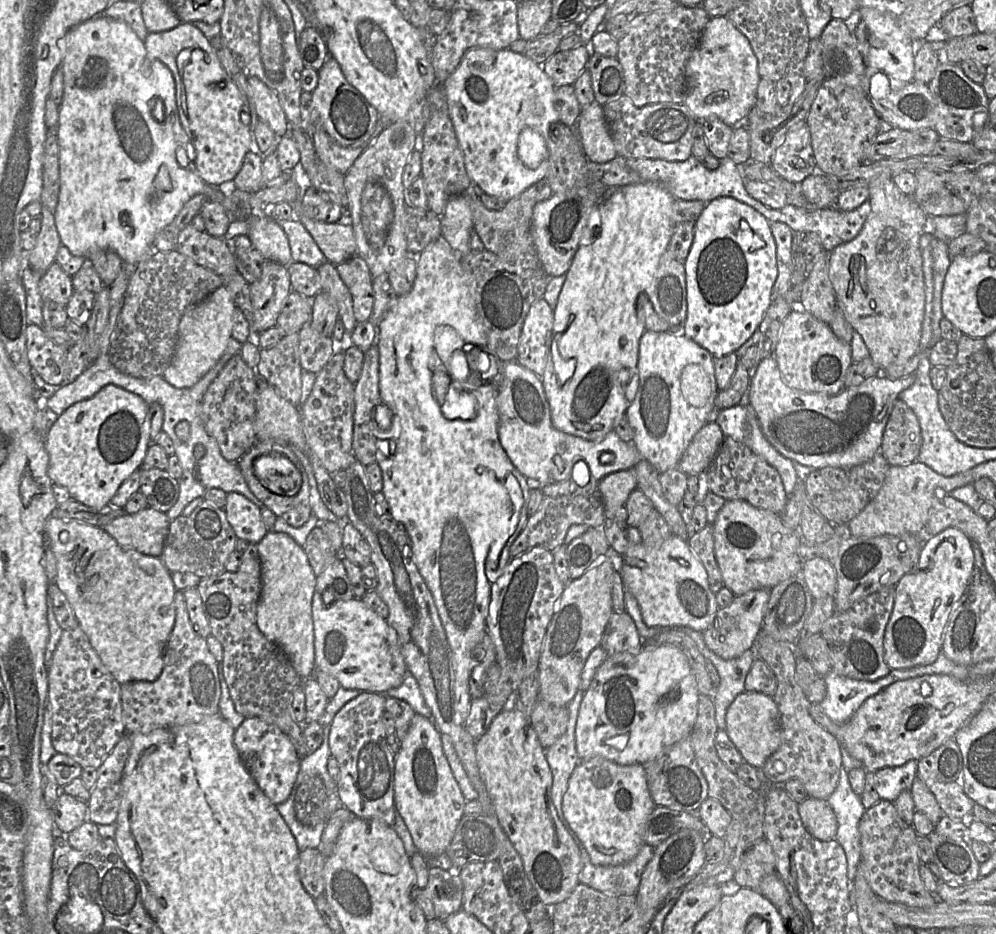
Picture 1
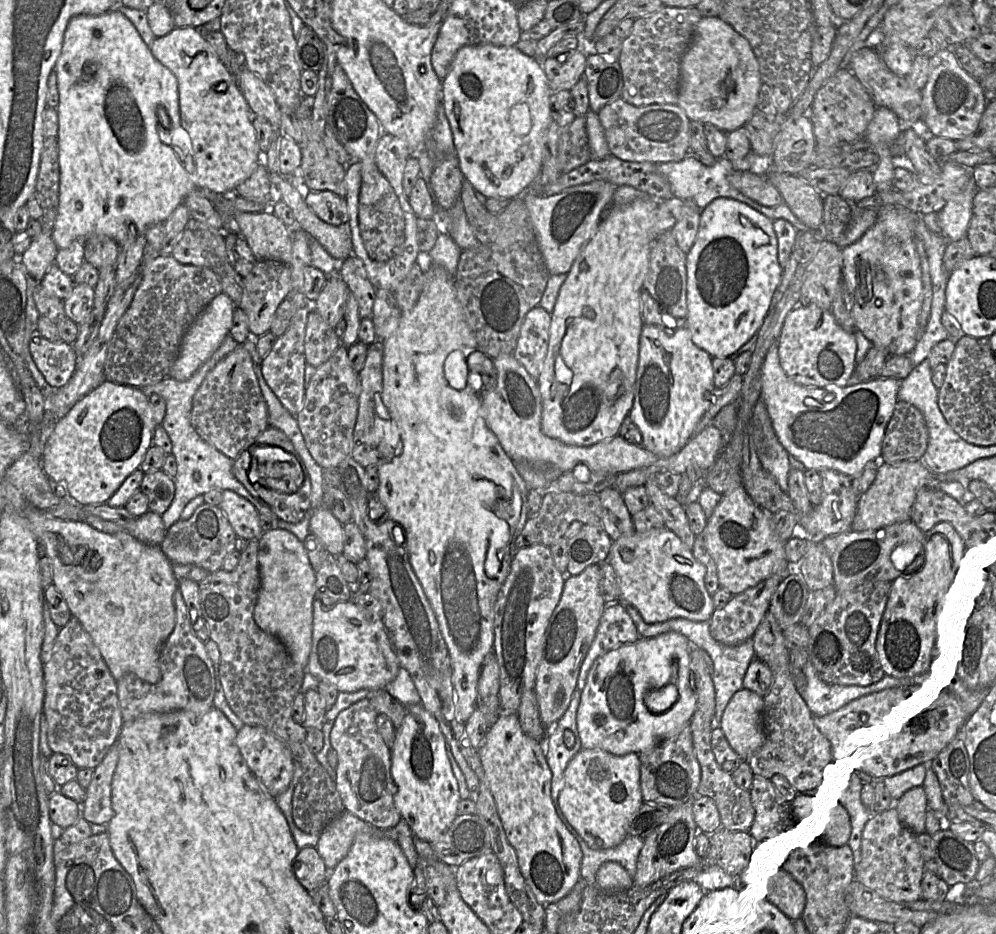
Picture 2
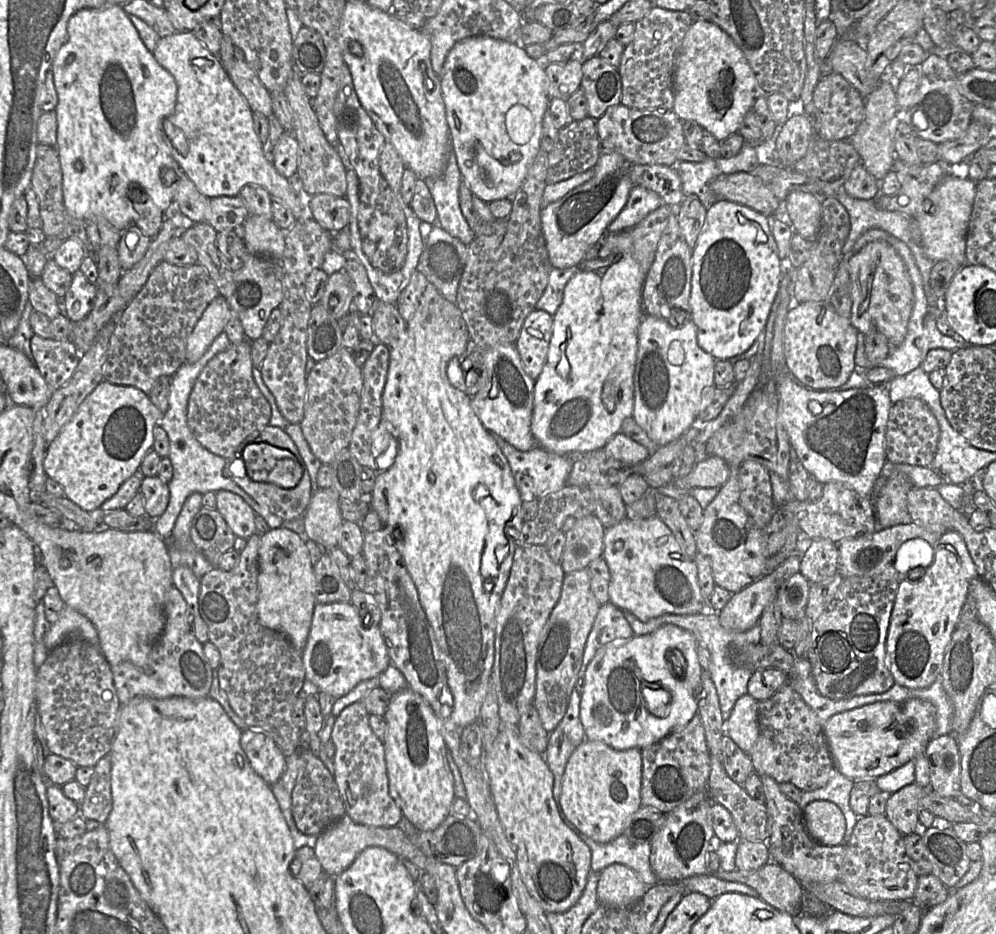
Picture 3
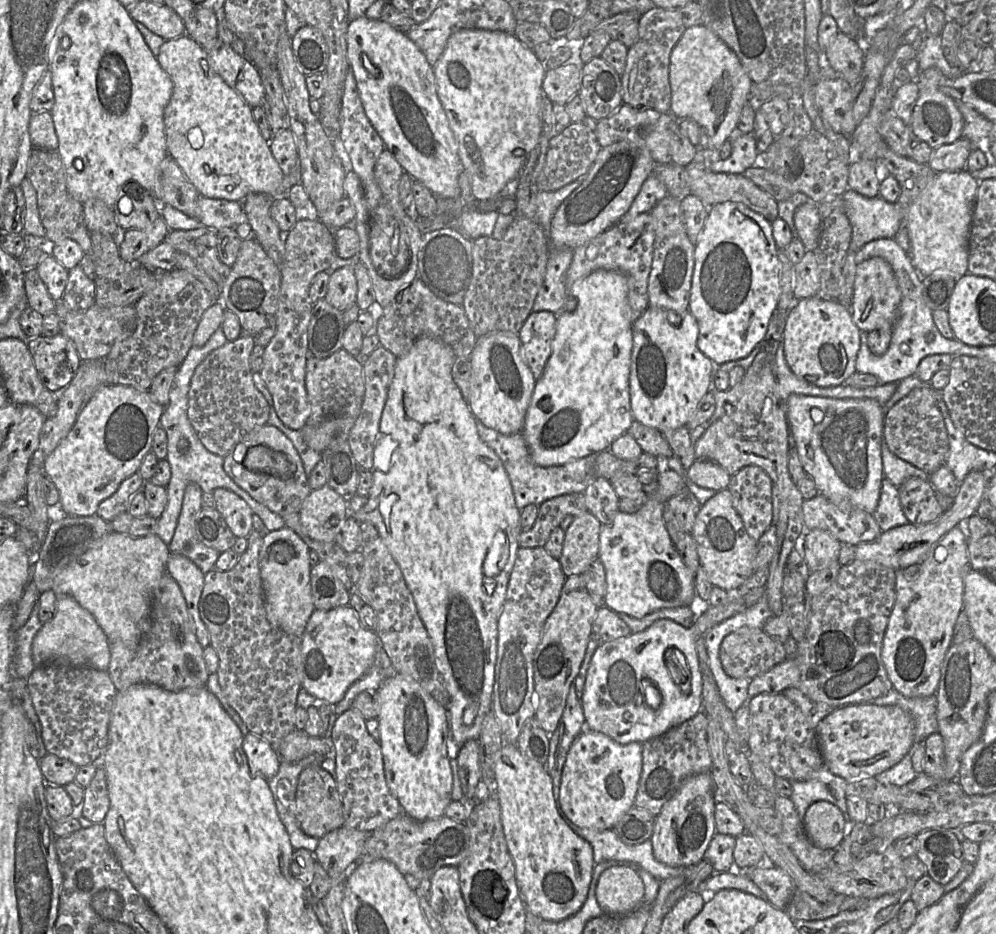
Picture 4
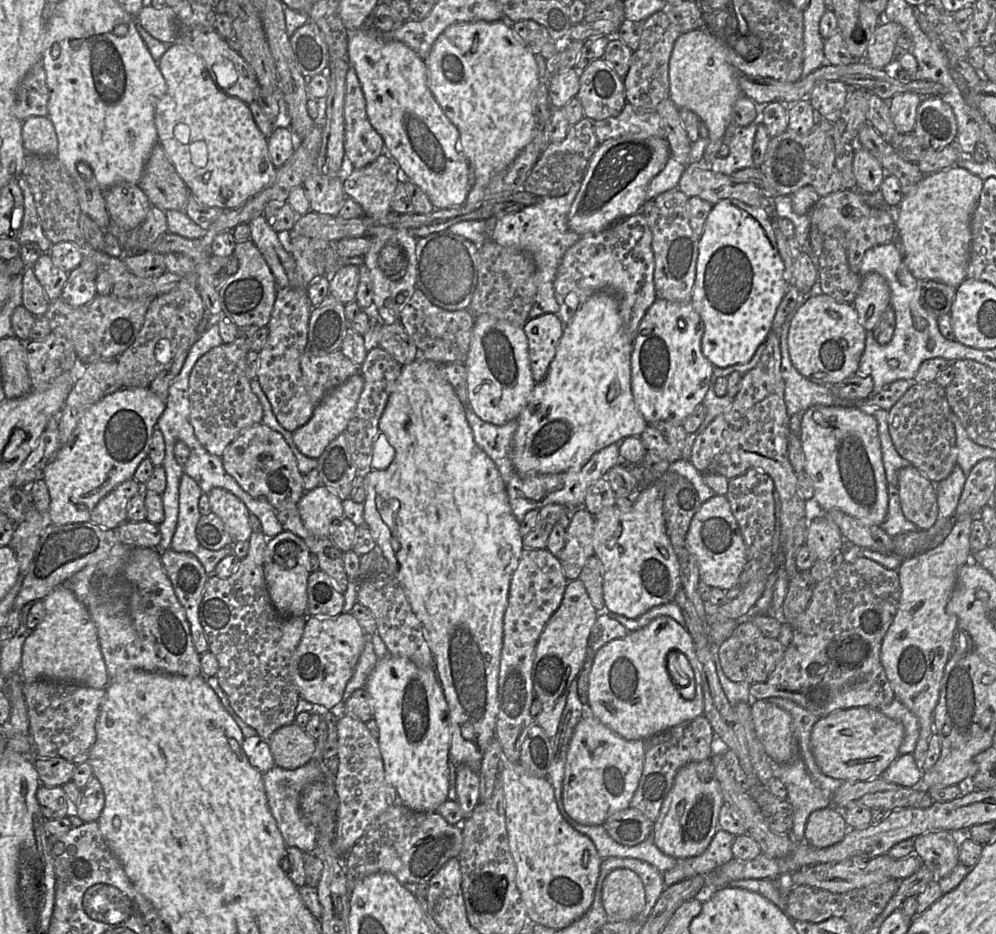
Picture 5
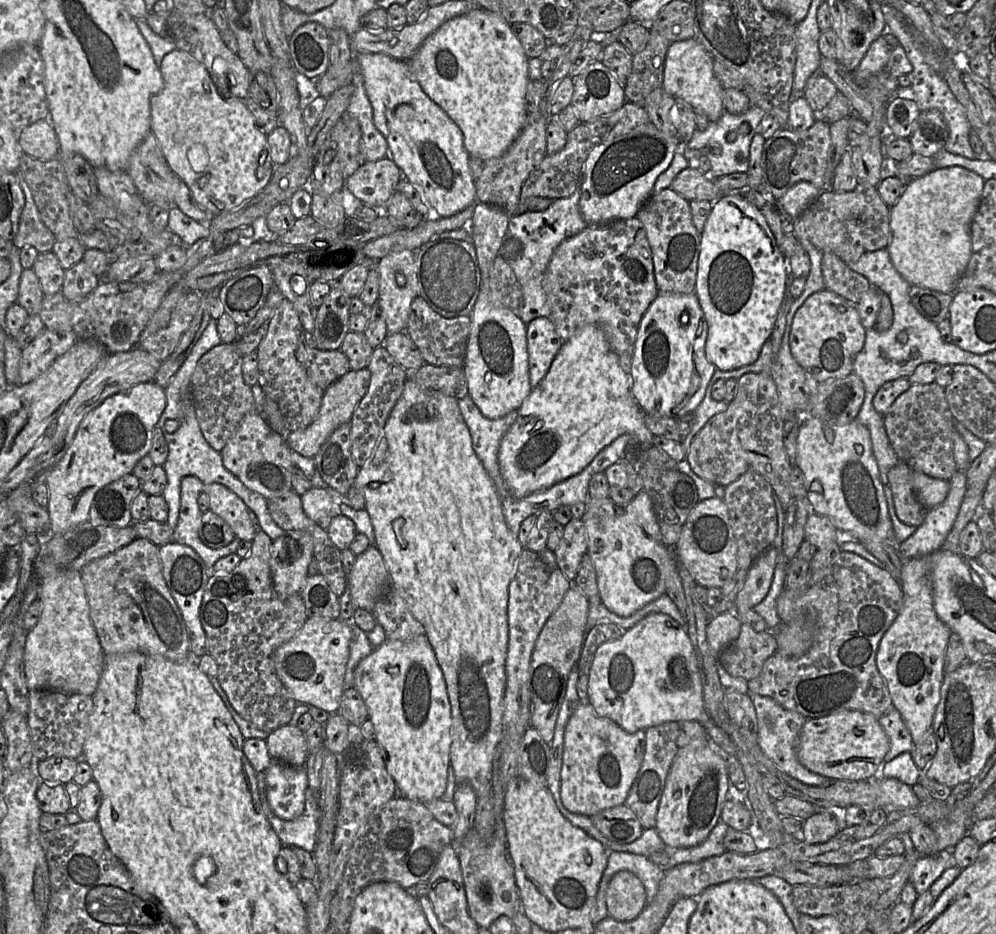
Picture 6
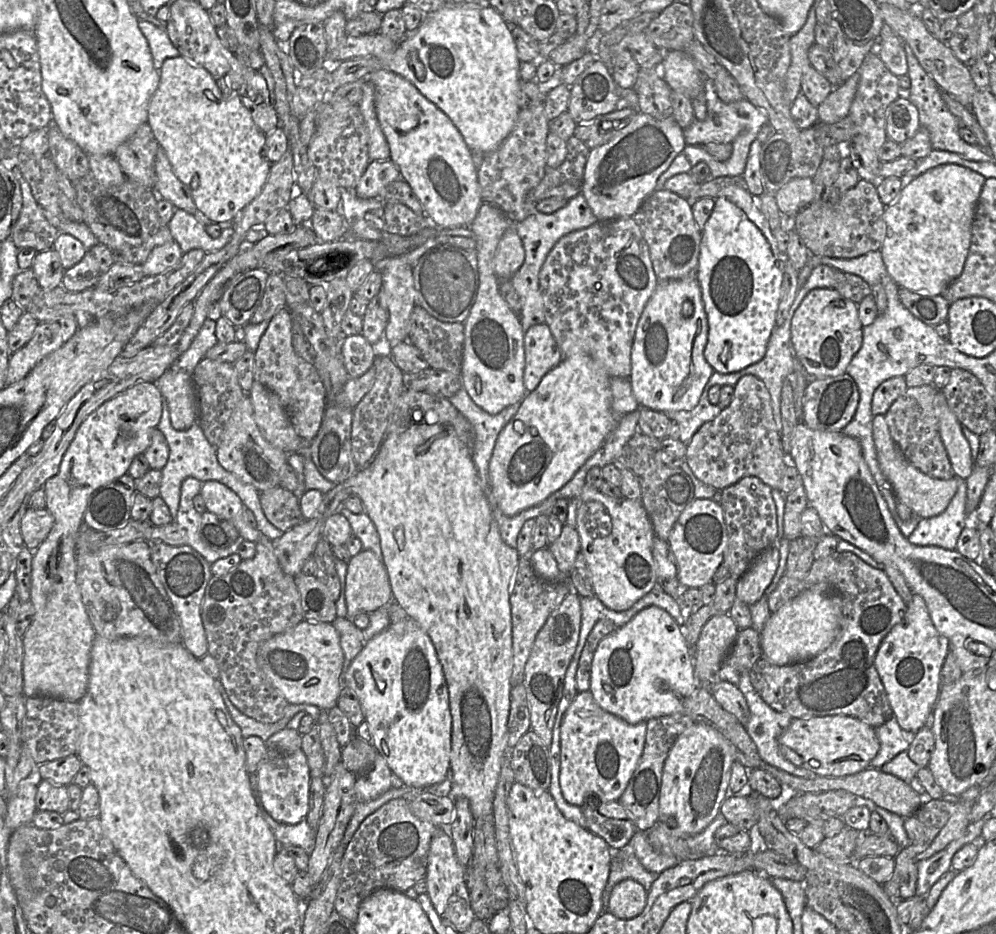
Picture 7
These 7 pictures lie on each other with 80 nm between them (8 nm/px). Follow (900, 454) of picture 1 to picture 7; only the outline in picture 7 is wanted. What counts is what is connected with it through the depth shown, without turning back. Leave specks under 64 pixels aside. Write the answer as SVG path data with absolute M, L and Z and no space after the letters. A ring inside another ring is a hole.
M933 384L907 387L885 414L889 432L905 458L922 473L937 479L955 477L946 449L940 437L939 419L935 408L938 390Z

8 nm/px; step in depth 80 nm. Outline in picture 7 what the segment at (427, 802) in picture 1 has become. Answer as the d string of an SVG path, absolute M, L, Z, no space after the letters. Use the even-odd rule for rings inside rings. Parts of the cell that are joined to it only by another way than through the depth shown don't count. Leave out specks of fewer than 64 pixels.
M388 626L384 631L366 642L360 653L352 660L347 672L344 674L342 684L343 686L351 688L357 694L365 720L369 725L371 744L385 759L392 773L401 779L406 786L423 788L441 783L446 779L450 769L452 735L452 716L449 705L449 693L442 665L437 657L435 647L425 631L418 627L414 631L408 631L405 634L397 634L390 626Z

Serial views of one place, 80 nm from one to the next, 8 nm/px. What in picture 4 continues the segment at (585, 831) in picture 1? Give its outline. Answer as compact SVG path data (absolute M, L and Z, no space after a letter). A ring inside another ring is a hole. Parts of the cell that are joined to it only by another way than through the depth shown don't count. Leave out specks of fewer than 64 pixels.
M588 728L572 744L563 767L559 801L567 818L580 828L611 830L632 807L642 773L640 742L620 744Z

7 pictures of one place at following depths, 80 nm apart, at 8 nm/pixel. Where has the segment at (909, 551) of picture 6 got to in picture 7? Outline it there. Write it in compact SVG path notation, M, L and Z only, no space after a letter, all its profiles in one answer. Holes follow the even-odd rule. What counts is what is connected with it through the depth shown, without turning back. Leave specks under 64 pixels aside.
M962 480L948 507L937 516L919 519L908 541L918 546L956 550L958 538L971 519L966 512L966 493L967 483Z

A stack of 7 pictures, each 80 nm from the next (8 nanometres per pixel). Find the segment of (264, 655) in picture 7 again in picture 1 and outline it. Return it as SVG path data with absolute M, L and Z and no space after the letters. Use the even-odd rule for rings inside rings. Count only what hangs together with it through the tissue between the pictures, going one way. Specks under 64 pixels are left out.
M315 591L312 598L312 619L314 630L314 646L315 646L315 665L316 669L321 669L333 677L335 677L340 686L345 689L358 690L361 692L370 692L378 694L386 694L386 692L392 688L399 687L405 678L407 667L404 661L404 657L401 652L399 639L396 631L392 628L379 614L374 612L368 606L366 606L361 599L353 598L351 600L336 600L332 605L326 606L322 601L322 594Z

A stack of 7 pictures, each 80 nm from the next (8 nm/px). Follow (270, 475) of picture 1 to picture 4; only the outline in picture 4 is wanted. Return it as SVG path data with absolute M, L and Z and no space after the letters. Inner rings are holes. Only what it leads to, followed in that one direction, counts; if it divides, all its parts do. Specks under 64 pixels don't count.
M264 445L248 449L245 467L250 471L271 474L283 480L289 479L295 470L294 465L283 452Z

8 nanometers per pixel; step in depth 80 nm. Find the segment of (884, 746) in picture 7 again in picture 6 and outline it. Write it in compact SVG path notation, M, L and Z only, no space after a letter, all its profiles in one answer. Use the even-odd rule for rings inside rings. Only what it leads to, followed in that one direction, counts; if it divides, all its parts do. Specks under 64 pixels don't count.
M892 707L879 718L879 721L890 741L890 749L884 762L889 762L901 753L912 750L914 746L912 735L898 709Z

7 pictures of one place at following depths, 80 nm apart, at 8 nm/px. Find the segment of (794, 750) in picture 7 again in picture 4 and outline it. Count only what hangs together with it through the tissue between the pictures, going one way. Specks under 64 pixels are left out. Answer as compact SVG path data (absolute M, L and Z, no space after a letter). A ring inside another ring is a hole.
M860 703L836 708L818 723L815 732L824 765L850 782L877 777L899 763L913 747L915 725L899 706Z

